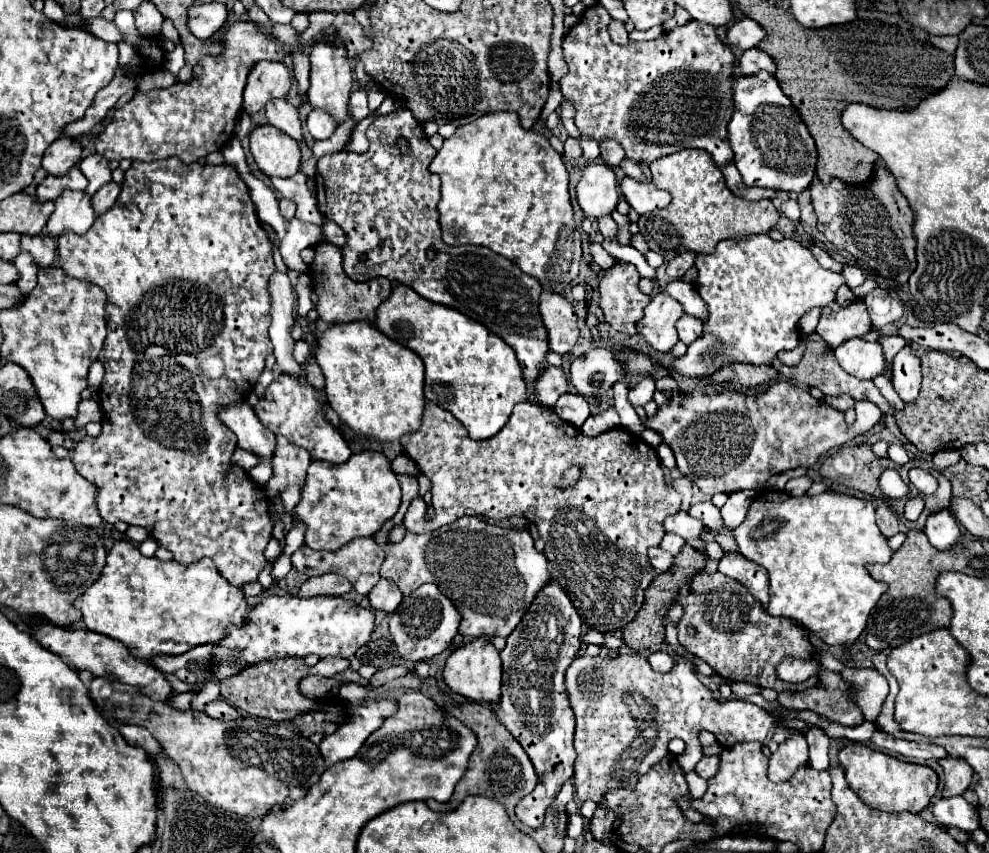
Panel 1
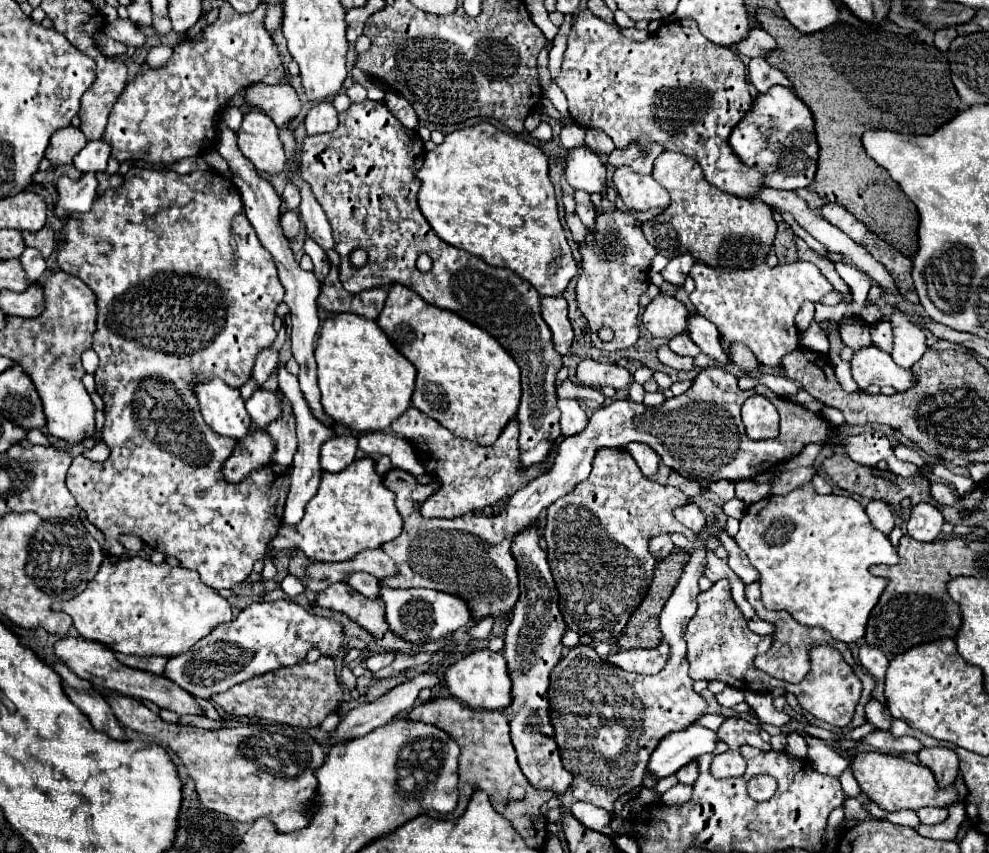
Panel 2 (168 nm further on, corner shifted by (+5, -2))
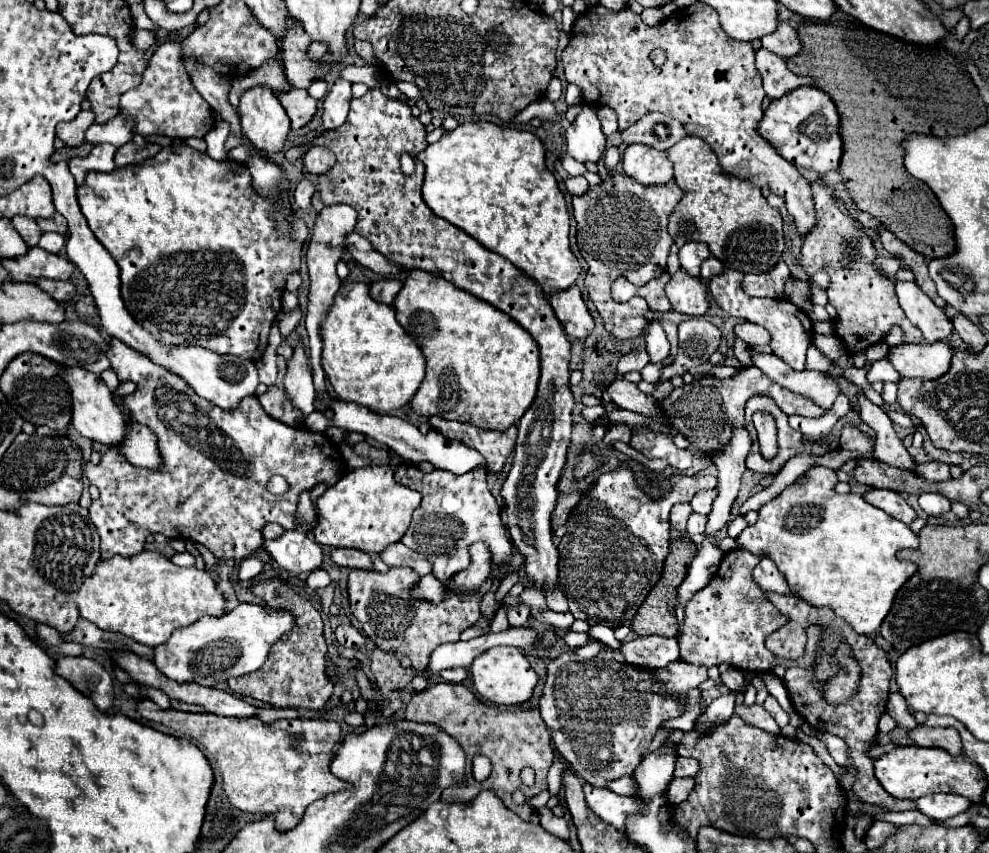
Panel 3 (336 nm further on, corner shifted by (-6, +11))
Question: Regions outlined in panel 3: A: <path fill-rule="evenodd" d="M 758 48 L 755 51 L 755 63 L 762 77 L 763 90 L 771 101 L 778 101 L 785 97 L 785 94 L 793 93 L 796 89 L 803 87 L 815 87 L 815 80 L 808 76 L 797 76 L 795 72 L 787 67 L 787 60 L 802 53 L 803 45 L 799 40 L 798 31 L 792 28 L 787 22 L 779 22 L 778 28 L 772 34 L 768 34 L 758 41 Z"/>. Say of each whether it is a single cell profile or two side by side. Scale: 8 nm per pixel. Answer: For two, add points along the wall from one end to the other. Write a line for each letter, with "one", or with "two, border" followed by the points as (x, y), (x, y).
A: two, border (759, 46), (773, 53), (786, 60)

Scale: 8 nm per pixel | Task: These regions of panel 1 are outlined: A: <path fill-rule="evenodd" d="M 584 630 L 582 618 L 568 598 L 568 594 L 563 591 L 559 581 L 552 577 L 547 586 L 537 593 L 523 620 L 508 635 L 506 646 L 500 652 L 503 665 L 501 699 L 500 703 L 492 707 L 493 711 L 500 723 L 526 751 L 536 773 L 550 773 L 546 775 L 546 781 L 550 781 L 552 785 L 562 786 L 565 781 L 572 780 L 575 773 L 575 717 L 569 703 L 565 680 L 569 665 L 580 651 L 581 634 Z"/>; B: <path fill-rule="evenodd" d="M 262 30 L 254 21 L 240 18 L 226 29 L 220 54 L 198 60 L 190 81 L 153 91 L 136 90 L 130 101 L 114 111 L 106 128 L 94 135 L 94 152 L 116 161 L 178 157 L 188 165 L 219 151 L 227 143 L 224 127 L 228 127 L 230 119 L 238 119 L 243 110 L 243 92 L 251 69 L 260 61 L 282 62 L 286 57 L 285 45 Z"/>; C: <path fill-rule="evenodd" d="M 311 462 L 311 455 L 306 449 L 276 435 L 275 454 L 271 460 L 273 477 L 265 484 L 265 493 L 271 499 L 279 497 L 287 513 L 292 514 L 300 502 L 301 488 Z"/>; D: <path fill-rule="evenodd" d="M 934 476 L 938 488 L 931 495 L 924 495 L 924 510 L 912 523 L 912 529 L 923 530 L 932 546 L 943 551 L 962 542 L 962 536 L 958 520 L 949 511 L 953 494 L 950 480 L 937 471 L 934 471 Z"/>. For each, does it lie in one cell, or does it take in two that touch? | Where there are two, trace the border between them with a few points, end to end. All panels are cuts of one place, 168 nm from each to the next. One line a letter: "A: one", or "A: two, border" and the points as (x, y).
A: one
B: one
C: one
D: two, border (948, 510), (942, 509), (933, 512), (925, 520), (923, 529)

